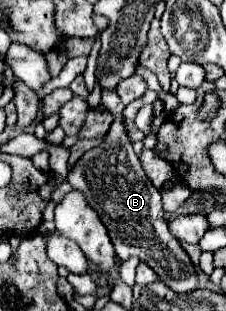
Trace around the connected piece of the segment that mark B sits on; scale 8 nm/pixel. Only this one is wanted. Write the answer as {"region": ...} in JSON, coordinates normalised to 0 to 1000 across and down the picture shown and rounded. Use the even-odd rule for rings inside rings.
{"region":[[[509,370],[509,389],[491,395],[456,460],[385,486],[314,543],[296,576],[341,614],[367,614],[385,653],[438,685],[447,711],[482,736],[482,762],[535,839],[615,826],[765,936],[845,942],[881,923],[863,852],[845,846],[827,807],[801,794],[792,768],[774,768],[739,736],[712,621],[642,563],[615,505],[588,486],[544,370]]]}

